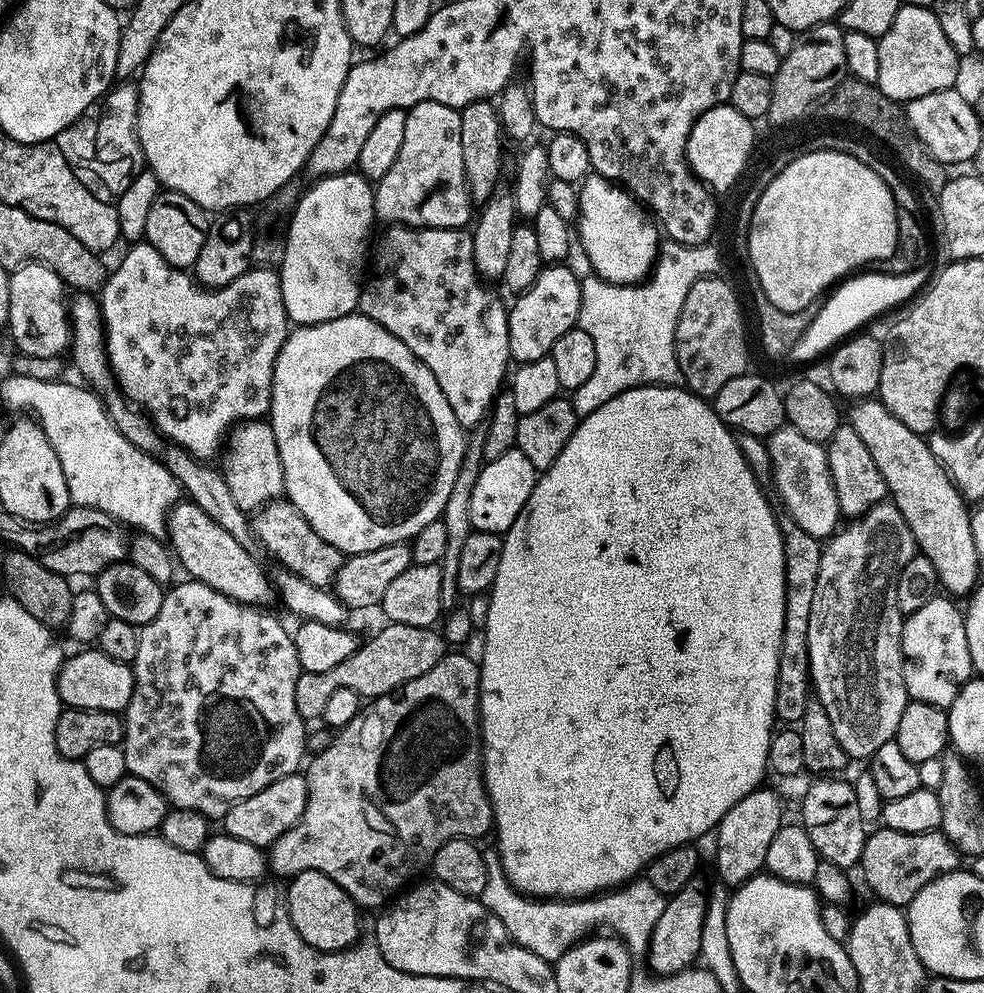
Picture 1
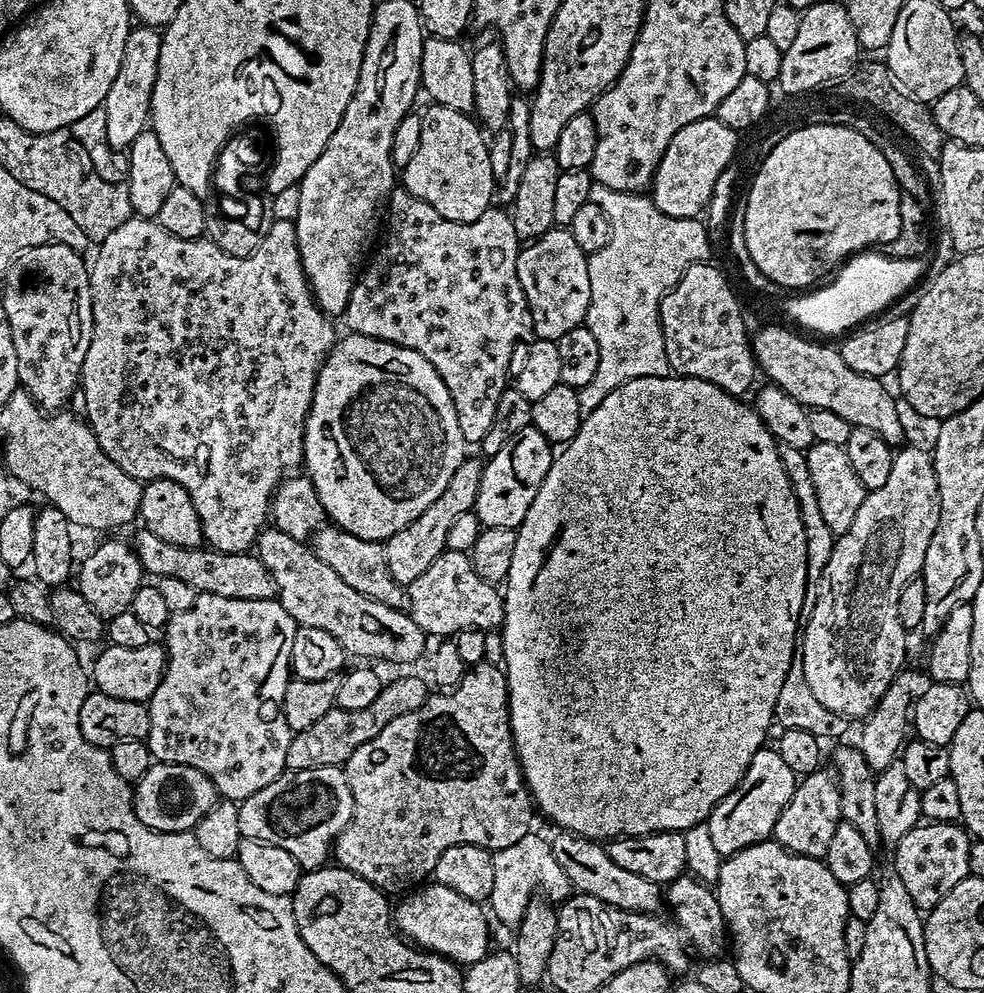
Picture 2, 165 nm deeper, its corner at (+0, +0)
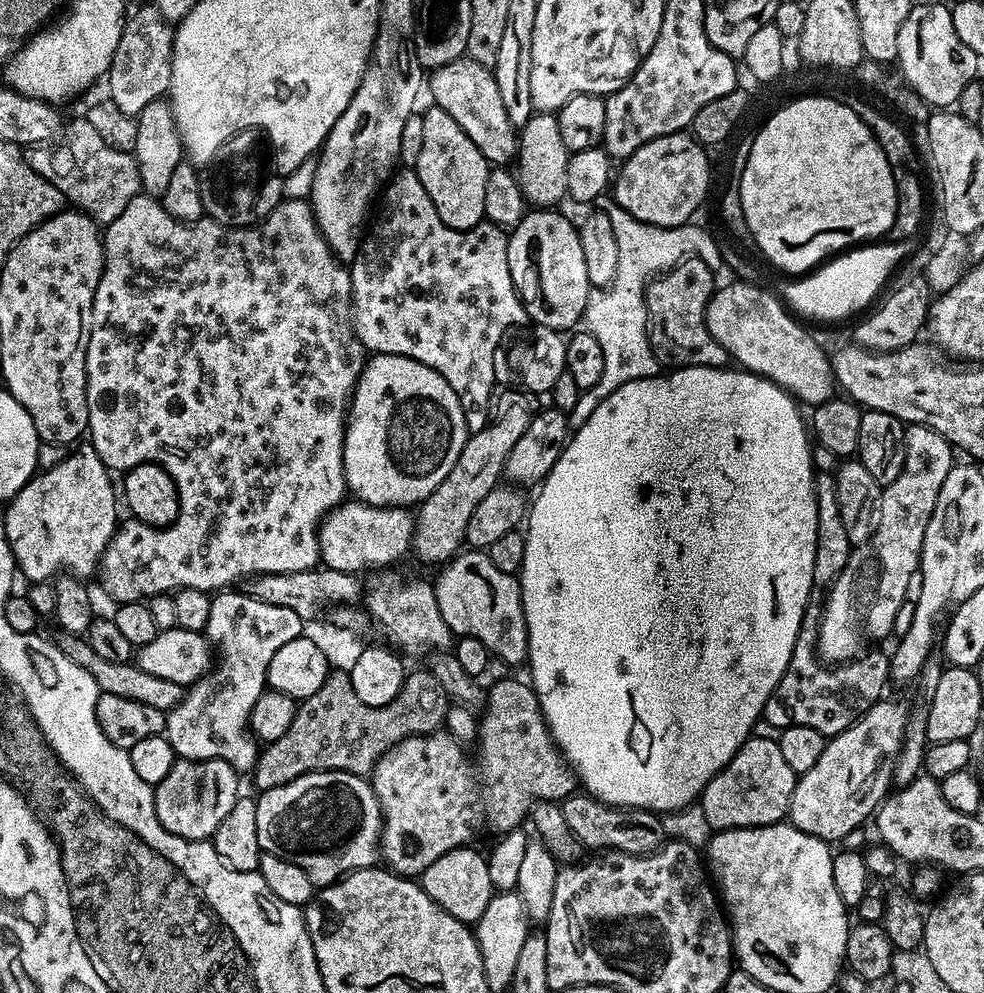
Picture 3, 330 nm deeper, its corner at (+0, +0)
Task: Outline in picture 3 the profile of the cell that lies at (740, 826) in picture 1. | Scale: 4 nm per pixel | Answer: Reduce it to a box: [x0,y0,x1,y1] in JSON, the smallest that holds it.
[698,736,798,829]

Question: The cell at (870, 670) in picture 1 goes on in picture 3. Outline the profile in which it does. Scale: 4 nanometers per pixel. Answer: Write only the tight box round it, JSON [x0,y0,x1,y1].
[816,424,954,661]

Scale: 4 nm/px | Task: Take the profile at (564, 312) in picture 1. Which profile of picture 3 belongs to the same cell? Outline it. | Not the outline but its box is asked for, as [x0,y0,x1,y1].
[508,210,590,330]

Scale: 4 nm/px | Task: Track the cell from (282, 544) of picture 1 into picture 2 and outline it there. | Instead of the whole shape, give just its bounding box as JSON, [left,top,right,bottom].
[310,522,405,608]

